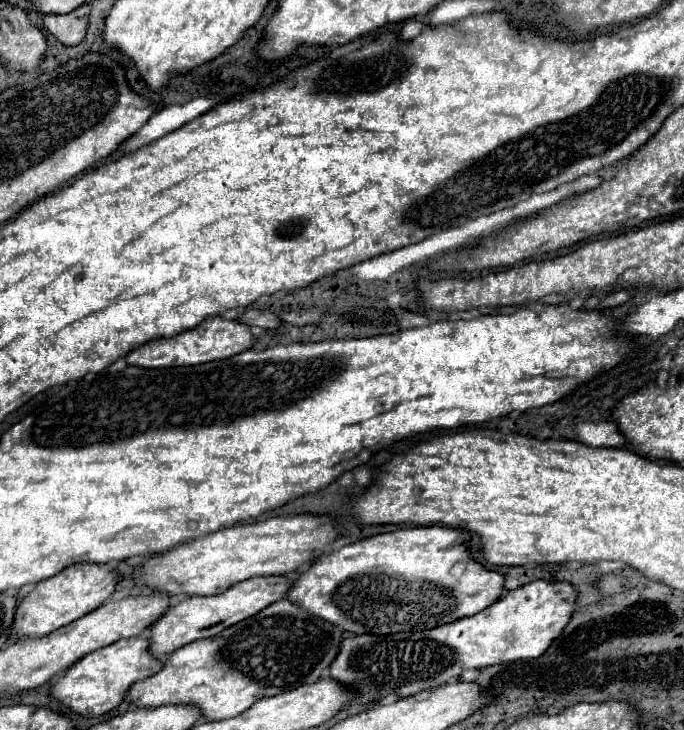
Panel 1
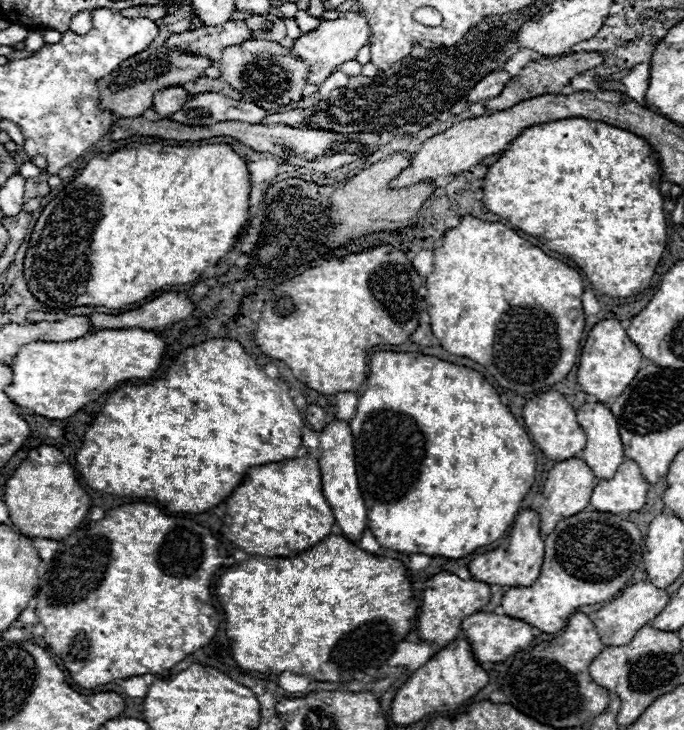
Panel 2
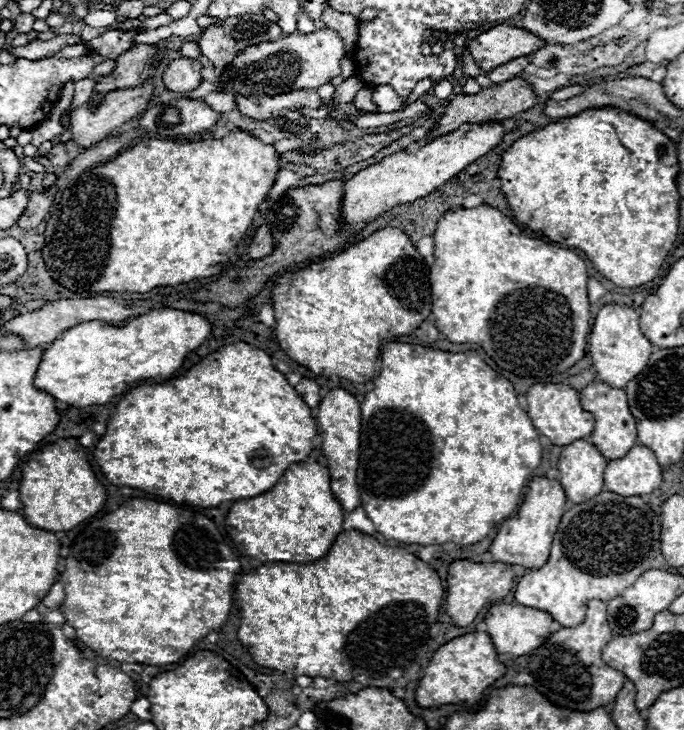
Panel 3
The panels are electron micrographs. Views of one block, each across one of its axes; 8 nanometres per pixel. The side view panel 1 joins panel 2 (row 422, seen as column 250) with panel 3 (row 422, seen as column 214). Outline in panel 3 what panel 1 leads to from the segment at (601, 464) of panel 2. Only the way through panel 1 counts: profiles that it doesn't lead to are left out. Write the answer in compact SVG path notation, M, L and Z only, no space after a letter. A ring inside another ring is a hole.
M592 382L580 392L582 408L594 416L594 432L590 434L590 442L600 450L602 456L608 460L618 460L624 458L630 448L636 446L636 420L628 410L628 400L624 390L610 388L602 382Z

